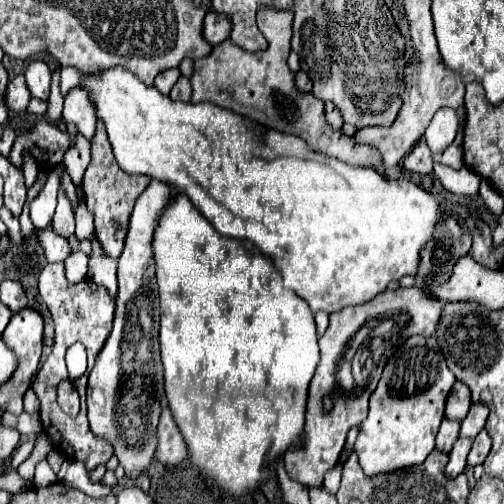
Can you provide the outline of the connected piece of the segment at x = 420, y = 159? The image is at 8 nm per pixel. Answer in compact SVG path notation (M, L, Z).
M420 140L412 152L404 158L404 168L410 170L410 172L416 172L416 174L432 174L432 166L434 166L434 160L432 160L432 154L430 154L430 148L424 144L424 140Z

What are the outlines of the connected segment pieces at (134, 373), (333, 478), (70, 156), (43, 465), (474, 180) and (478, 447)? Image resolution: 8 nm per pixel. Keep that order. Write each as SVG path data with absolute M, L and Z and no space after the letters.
M150 180L148 188L136 200L134 212L130 216L126 244L118 258L118 298L116 298L114 326L96 360L94 370L88 376L88 386L86 386L88 420L90 420L92 430L102 438L112 440L114 454L118 456L120 464L126 468L126 474L132 474L132 476L146 472L152 462L154 448L156 448L156 424L158 424L158 412L160 412L158 398L164 392L162 362L160 362L160 350L158 350L160 304L156 300L156 262L152 256L152 236L154 236L158 218L168 204L170 204L170 186L158 180Z
M337 463L325 475L323 487L326 491L328 491L332 495L335 495L339 489L342 466L343 466L342 463Z
M82 134L76 136L76 144L64 152L64 166L76 184L82 182L82 174L90 162L90 140L84 140Z
M46 459L40 461L35 470L33 484L36 488L45 487L56 483L58 481L57 475L51 469Z
M436 164L434 166L434 174L440 178L442 186L450 192L456 192L456 194L464 194L464 196L474 196L478 192L478 186L480 186L480 176L470 170L470 168L460 168L460 170L454 170L450 166L444 166L444 164Z
M482 430L476 438L474 438L474 446L468 454L468 466L476 466L476 464L482 464L486 460L490 452L490 436L486 430Z

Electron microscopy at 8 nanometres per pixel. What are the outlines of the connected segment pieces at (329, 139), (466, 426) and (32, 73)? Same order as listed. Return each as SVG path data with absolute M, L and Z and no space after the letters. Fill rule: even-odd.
M272 8L258 10L260 32L270 42L264 52L248 52L230 40L220 42L212 48L212 54L194 60L194 72L190 76L192 84L192 102L212 102L222 108L230 108L236 114L248 116L268 128L276 128L286 134L296 134L314 148L314 152L322 152L326 156L338 158L350 166L372 166L378 172L384 172L380 164L380 154L370 146L354 144L354 138L344 136L334 130L324 120L324 102L314 98L312 94L300 92L294 86L294 72L290 72L286 58L290 52L290 36L292 36L292 12L278 12Z
M472 404L468 416L460 424L460 436L462 438L474 438L486 424L488 418L488 408L482 404Z
M30 60L24 72L32 96L46 100L50 94L50 68L44 60Z

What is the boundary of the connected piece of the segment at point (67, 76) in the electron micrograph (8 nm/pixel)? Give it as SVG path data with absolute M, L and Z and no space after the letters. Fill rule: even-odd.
M64 66L62 68L62 80L60 80L62 94L66 94L74 86L82 86L84 80L86 80L86 74L84 72L80 72L78 68L72 68L72 66Z

